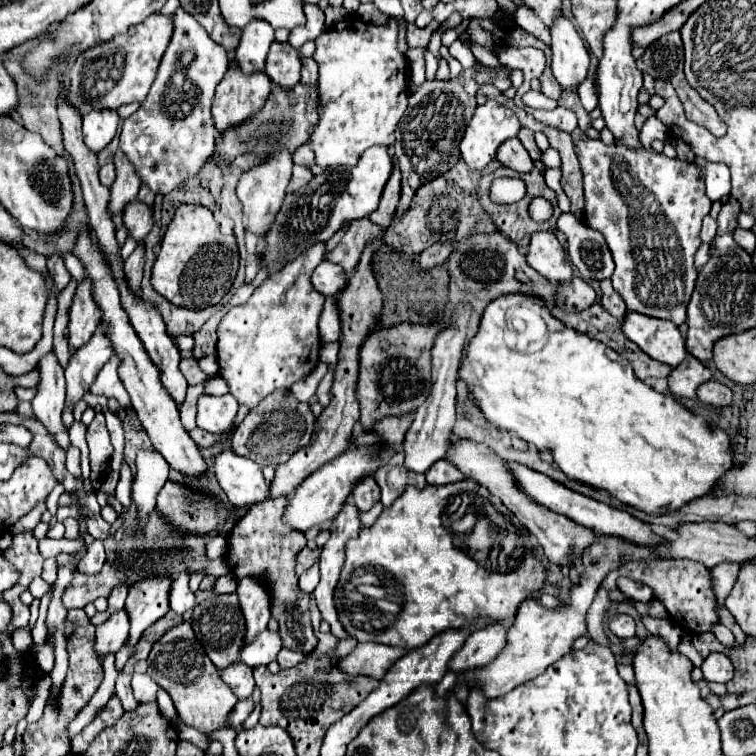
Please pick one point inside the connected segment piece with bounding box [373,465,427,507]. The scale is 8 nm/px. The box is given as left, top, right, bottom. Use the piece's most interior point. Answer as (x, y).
(392, 479)

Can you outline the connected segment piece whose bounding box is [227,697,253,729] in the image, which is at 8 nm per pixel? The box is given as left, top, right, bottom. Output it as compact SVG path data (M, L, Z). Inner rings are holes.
M251 697L239 701L239 703L233 707L233 711L229 713L229 717L227 717L229 727L231 727L231 729L239 729L241 723L249 717L251 711L253 711L253 701L251 701Z

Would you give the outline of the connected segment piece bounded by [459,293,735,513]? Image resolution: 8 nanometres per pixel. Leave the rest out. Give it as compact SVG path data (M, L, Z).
M511 293L511 295L501 295L501 297L493 299L485 307L485 313L481 317L477 333L471 337L471 341L465 347L465 353L463 353L461 365L459 365L459 373L461 373L461 379L467 383L475 405L483 411L483 415L495 427L515 433L523 441L535 445L539 451L551 453L555 463L559 465L559 469L565 471L571 479L579 479L579 483L589 483L591 487L597 487L597 489L605 489L607 493L617 497L621 503L631 505L631 507L645 511L645 513L673 511L673 509L679 509L685 503L689 503L689 501L693 501L701 495L707 495L713 489L715 481L723 475L723 471L727 471L735 463L735 455L731 451L729 437L723 429L713 429L703 417L697 417L697 415L689 413L683 405L679 405L673 399L673 395L657 393L655 389L647 387L641 379L635 379L633 369L629 367L629 363L619 353L615 353L613 349L609 349L601 341L595 341L589 335L567 327L563 321L559 321L551 313L545 302L536 296Z

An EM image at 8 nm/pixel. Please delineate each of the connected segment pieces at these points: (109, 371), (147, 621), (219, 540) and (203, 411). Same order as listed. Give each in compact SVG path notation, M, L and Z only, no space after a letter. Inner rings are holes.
M113 355L105 367L99 371L93 387L91 387L91 393L93 395L99 395L99 393L105 393L107 397L117 397L121 407L127 407L129 405L129 395L117 375L117 357Z
M165 575L165 577L139 579L129 589L125 609L129 611L129 621L131 621L131 635L128 637L131 656L135 652L141 633L169 611L171 585L173 577Z
M216 535L208 539L206 548L206 558L215 560L222 557L227 551L227 540L222 535Z
M203 393L197 399L197 425L211 433L227 433L237 413L237 399L231 393L215 397Z

